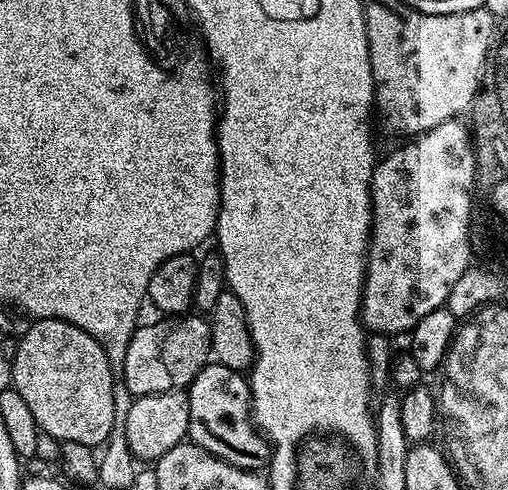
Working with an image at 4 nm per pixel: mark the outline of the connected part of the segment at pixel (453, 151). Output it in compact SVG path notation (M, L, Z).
M456 118L441 122L433 130L422 133L410 142L403 142L400 148L395 148L387 157L380 159L375 165L375 173L371 179L371 245L367 248L367 278L363 289L363 307L361 309L361 319L364 329L372 333L384 332L391 336L394 332L410 333L412 328L425 318L425 314L433 314L433 310L444 307L449 298L449 290L457 283L457 278L465 274L465 270L472 267L471 250L473 243L469 241L467 233L467 212L470 208L470 195L473 193L473 180L475 174L475 145L471 139L468 125L462 119Z

